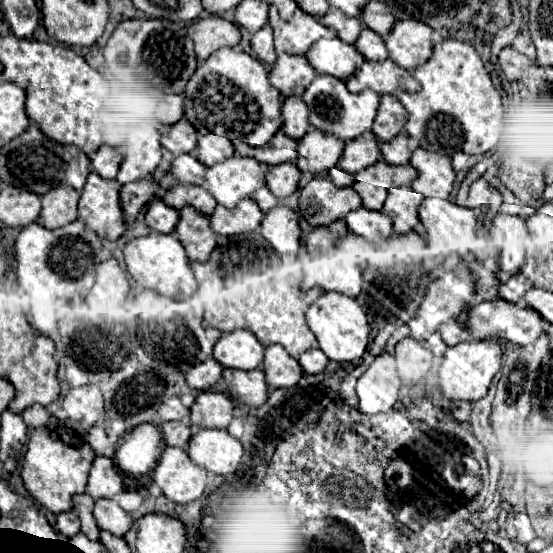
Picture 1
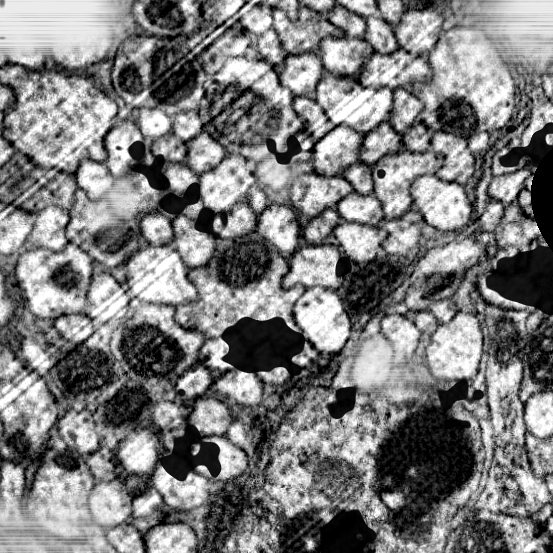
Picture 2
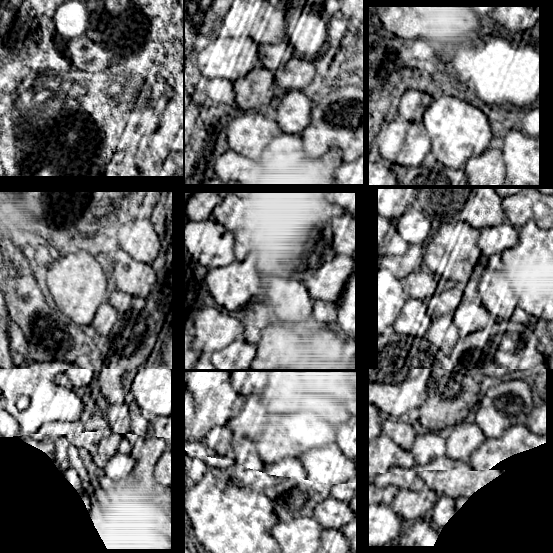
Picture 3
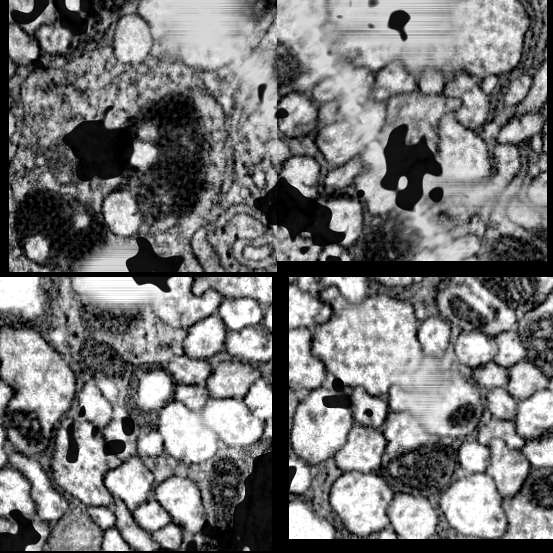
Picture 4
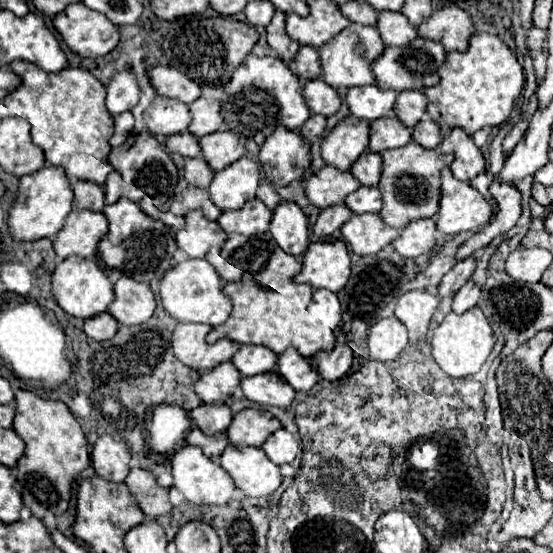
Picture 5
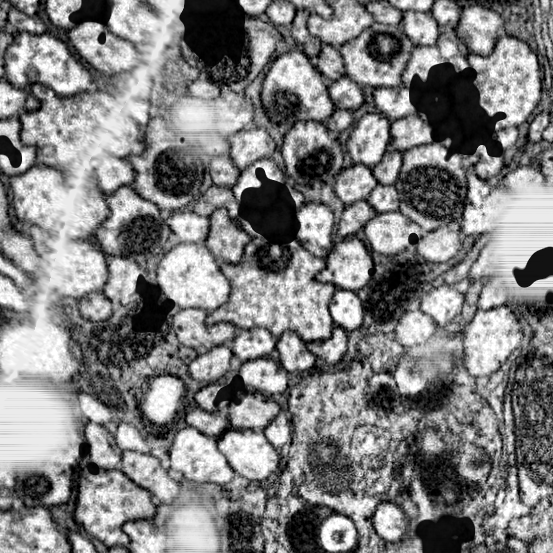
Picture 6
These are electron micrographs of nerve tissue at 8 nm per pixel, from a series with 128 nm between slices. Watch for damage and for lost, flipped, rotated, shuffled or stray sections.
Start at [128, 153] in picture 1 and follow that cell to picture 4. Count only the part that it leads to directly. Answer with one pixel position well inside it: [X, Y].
[433, 335]

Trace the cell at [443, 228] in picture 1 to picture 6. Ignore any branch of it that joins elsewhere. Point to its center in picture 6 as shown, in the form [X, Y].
[487, 207]

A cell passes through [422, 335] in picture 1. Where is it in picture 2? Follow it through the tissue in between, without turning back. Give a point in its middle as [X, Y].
[440, 274]

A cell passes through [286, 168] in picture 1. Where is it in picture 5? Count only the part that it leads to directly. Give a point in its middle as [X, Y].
[284, 154]

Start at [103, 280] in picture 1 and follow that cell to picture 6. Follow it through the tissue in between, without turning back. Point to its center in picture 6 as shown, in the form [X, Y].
[128, 282]

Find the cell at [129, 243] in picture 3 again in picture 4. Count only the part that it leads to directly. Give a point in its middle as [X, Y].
[134, 40]

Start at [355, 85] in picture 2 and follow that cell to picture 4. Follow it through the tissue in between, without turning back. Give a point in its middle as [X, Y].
[368, 47]

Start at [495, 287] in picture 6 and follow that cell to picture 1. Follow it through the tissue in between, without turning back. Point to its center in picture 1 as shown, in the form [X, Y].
[452, 334]

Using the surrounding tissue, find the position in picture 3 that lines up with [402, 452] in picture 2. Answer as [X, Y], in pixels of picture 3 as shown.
[85, 152]

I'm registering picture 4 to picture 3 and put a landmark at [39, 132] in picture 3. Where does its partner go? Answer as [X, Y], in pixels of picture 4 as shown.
[168, 179]

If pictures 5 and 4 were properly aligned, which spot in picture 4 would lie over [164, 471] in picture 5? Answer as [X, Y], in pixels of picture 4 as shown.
[153, 422]

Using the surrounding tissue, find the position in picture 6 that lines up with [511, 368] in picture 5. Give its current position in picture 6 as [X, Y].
[528, 367]

